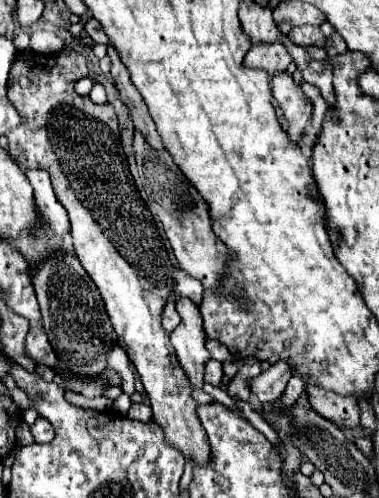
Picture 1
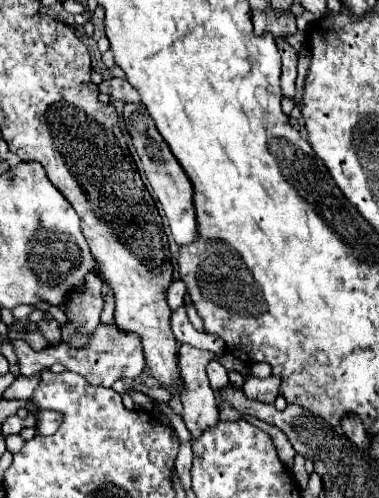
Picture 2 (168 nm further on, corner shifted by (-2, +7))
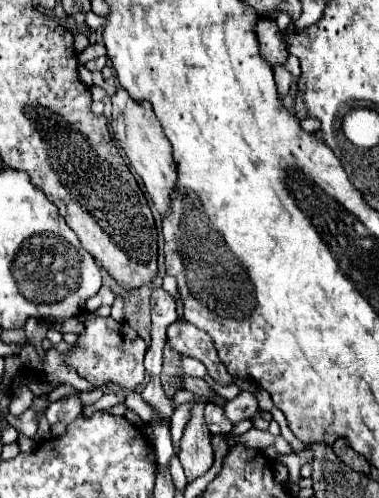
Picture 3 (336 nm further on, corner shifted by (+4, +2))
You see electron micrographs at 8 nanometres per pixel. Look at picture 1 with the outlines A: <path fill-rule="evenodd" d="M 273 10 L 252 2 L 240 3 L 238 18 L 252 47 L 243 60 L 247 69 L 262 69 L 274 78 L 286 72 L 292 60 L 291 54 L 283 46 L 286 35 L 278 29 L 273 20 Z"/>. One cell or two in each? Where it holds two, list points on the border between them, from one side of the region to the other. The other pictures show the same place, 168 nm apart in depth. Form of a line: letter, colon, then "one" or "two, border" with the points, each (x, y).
A: two, border (252, 44), (267, 44), (281, 44)

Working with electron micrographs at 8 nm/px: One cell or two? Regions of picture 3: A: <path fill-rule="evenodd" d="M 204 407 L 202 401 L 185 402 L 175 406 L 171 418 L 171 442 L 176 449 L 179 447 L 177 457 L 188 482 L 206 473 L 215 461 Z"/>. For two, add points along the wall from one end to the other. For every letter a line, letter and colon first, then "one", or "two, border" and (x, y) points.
A: two, border (189, 403), (189, 418), (182, 431), (179, 448)

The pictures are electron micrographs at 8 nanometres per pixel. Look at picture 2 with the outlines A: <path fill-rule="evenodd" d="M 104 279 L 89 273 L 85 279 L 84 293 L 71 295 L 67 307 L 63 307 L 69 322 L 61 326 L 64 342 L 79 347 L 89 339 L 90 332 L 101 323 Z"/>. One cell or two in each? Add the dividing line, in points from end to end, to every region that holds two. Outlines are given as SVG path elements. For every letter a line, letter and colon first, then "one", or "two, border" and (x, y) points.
A: one

